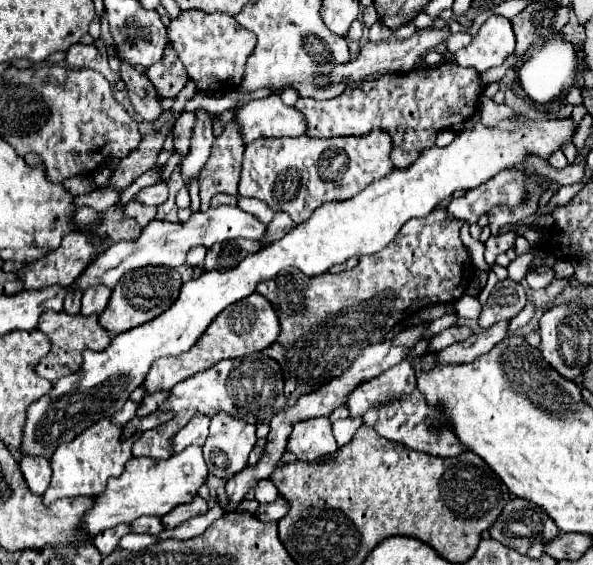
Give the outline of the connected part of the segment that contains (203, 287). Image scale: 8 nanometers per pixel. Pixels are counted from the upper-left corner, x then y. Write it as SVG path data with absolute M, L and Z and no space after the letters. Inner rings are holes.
M570 116L556 120L502 120L502 126L496 128L476 124L474 128L456 134L452 144L444 148L432 146L422 150L414 164L408 168L394 168L386 178L372 182L358 196L340 202L326 202L314 210L306 222L298 224L284 238L248 254L236 268L226 272L210 270L200 278L186 282L176 304L166 310L166 314L160 314L134 330L116 334L112 344L102 352L84 350L84 362L78 374L60 378L48 394L30 406L20 450L24 454L44 454L50 458L58 444L70 442L84 428L116 414L130 398L132 390L146 380L146 374L156 358L178 356L190 350L210 322L226 306L250 296L258 282L272 280L280 270L290 266L302 270L306 276L318 276L330 266L342 264L352 256L378 254L396 238L410 218L428 216L440 202L450 198L454 190L476 188L494 178L498 172L522 164L528 156L548 160L556 150L562 150L564 144L570 144L574 134L576 124Z

